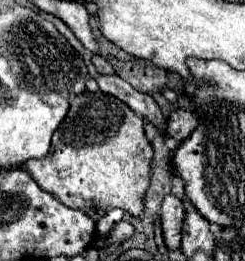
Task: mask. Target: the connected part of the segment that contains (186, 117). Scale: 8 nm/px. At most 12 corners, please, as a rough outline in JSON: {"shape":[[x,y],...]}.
{"shape":[[174,109],[166,131],[184,141],[198,127],[198,117],[186,109]]}

